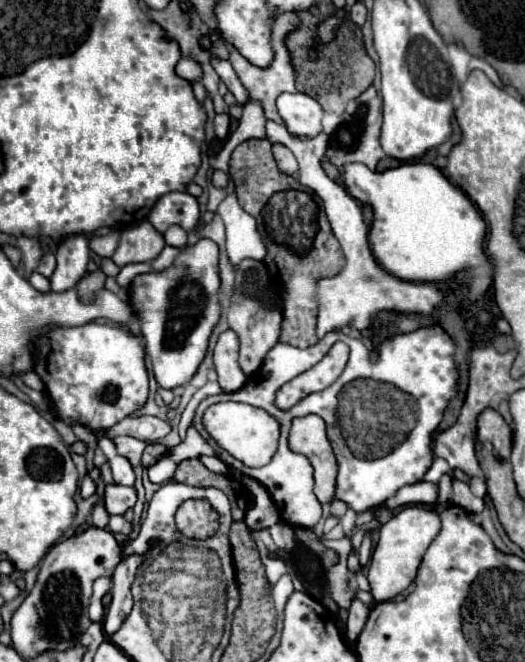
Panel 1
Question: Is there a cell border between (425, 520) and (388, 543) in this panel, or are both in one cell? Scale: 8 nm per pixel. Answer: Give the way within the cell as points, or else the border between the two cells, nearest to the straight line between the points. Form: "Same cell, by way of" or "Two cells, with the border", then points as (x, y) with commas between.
Same cell, by way of (407, 534)

